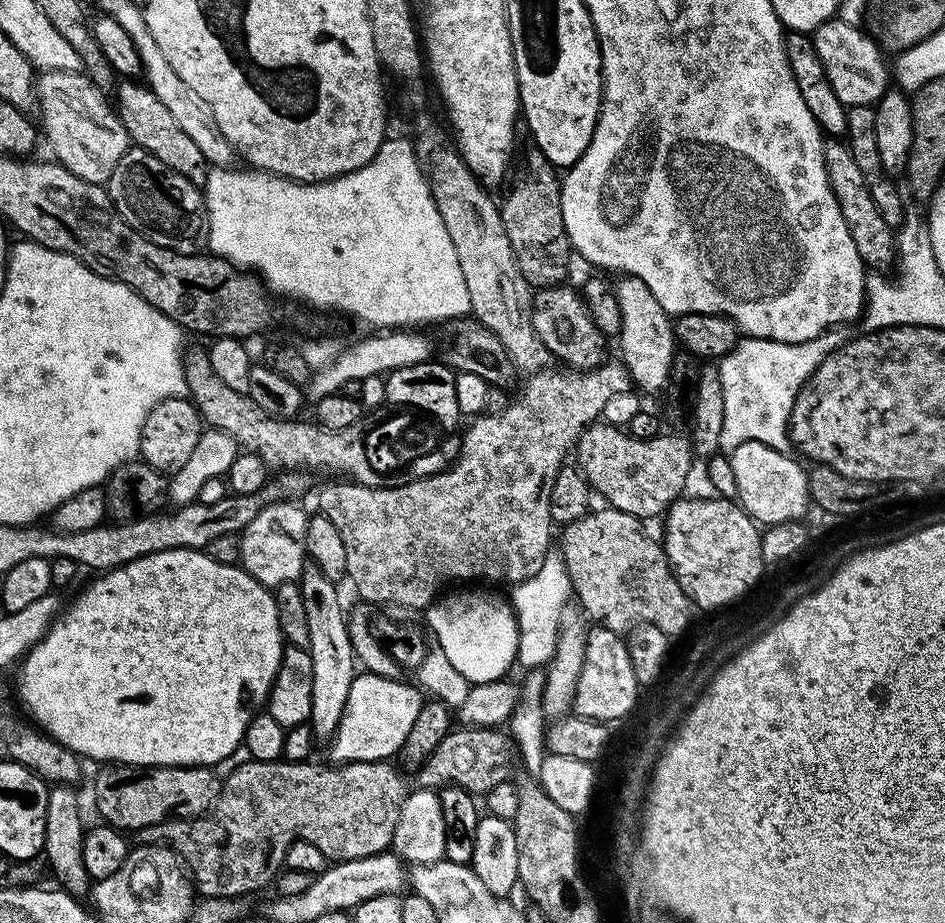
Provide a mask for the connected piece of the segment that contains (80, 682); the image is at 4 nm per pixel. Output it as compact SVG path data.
M195 548L155 552L97 576L100 577L93 584L86 585L69 604L67 601L66 607L48 628L48 633L19 661L20 677L16 680L16 692L20 695L21 706L32 715L31 723L63 748L69 748L81 758L89 756L99 762L137 766L215 766L222 762L222 758L234 754L234 750L243 745L246 726L254 713L267 705L286 647L279 628L275 595L262 587L243 567L219 564L208 556L207 551Z

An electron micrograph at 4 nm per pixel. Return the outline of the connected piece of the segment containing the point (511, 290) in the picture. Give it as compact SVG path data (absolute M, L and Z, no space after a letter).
M420 112L416 116L416 136L414 135L416 161L424 169L424 176L430 186L430 194L434 198L434 206L438 206L438 214L442 214L442 222L446 226L446 234L450 234L450 242L454 242L454 254L458 254L458 266L462 266L462 278L466 278L466 291L470 293L471 315L486 326L502 342L506 354L512 360L513 369L531 374L551 365L554 357L546 350L542 338L534 334L532 325L532 297L534 289L527 284L518 268L510 241L506 238L506 229L502 224L497 201L488 197L489 189L476 179L466 162L455 147L444 137L440 124L428 112Z

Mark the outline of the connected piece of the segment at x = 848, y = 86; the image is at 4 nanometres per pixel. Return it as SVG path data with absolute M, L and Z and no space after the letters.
M833 18L818 25L811 37L818 58L822 58L822 70L826 70L826 78L830 86L834 86L834 94L838 94L838 102L845 106L875 105L890 88L890 68L884 65L885 53L863 27Z

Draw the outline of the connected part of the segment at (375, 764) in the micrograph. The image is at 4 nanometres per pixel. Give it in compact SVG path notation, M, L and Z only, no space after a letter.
M281 758L278 760L247 760L238 770L234 770L230 775L223 777L220 785L220 797L216 800L213 814L205 814L199 818L173 818L164 821L162 824L155 824L149 828L142 828L138 833L140 844L163 844L172 849L180 857L187 873L192 877L193 885L201 897L231 897L245 898L251 892L256 892L259 888L264 888L273 883L276 877L280 875L284 868L284 855L288 852L289 846L296 840L305 840L318 850L330 862L343 860L362 859L370 855L378 855L389 851L393 847L395 838L395 827L400 821L400 812L403 810L404 801L409 798L410 787L404 779L405 773L401 771L395 763L388 760L371 760L370 762L350 762L349 764L337 763L336 768L315 768L312 762L301 762L298 764L289 764L287 760Z

